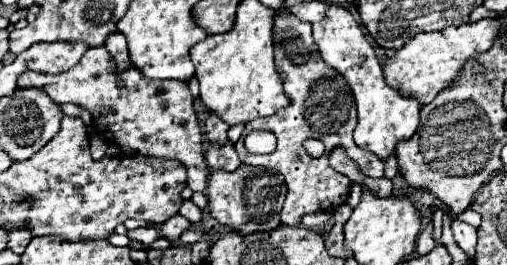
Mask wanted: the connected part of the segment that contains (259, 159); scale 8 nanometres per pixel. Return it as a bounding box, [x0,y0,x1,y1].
[236,20,384,226]

